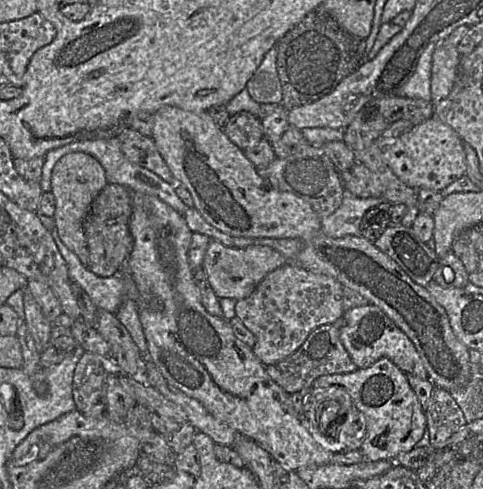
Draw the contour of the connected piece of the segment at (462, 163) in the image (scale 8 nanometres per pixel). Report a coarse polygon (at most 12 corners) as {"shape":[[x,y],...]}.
{"shape":[[433,117],[392,141],[407,186],[440,192],[466,174],[461,137]]}

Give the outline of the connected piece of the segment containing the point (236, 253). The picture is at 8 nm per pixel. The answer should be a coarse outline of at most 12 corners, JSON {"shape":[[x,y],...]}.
{"shape":[[214,240],[202,269],[218,298],[248,298],[286,263],[267,246]]}

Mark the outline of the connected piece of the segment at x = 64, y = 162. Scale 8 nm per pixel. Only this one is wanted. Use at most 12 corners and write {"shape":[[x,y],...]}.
{"shape":[[63,156],[51,175],[61,241],[88,265],[84,224],[108,185],[100,162]]}

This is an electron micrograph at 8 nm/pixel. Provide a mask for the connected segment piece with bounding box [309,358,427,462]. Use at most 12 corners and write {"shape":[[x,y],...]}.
{"shape":[[389,359],[321,376],[364,417],[365,460],[394,461],[417,447],[425,411]]}

